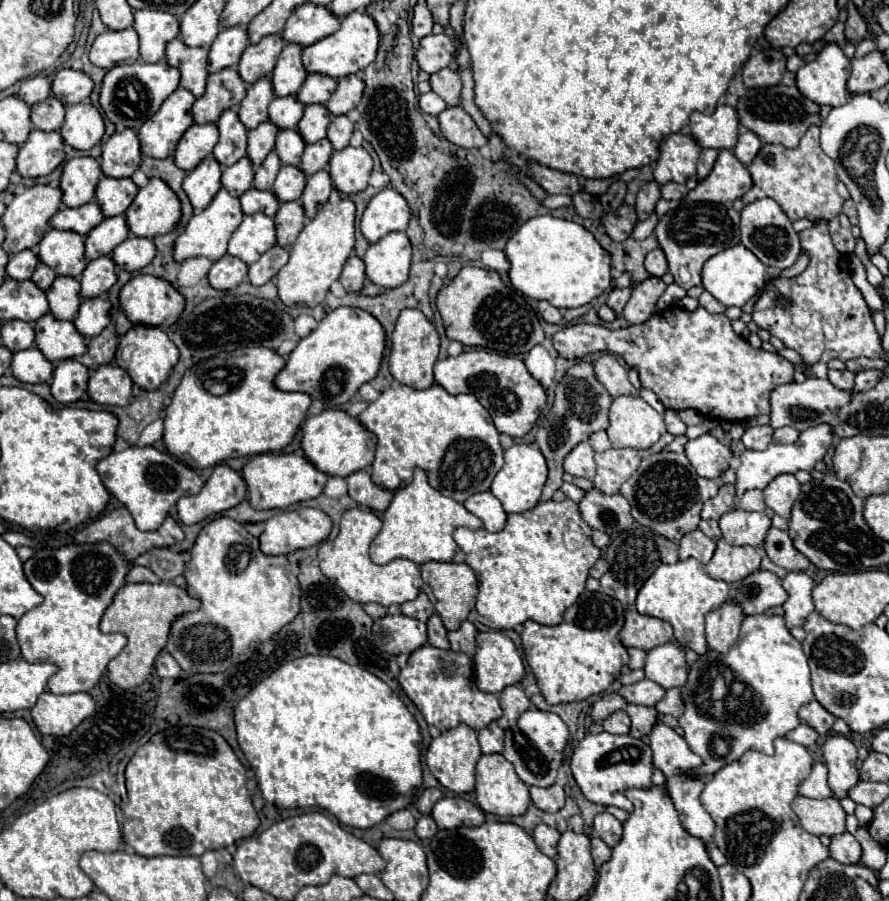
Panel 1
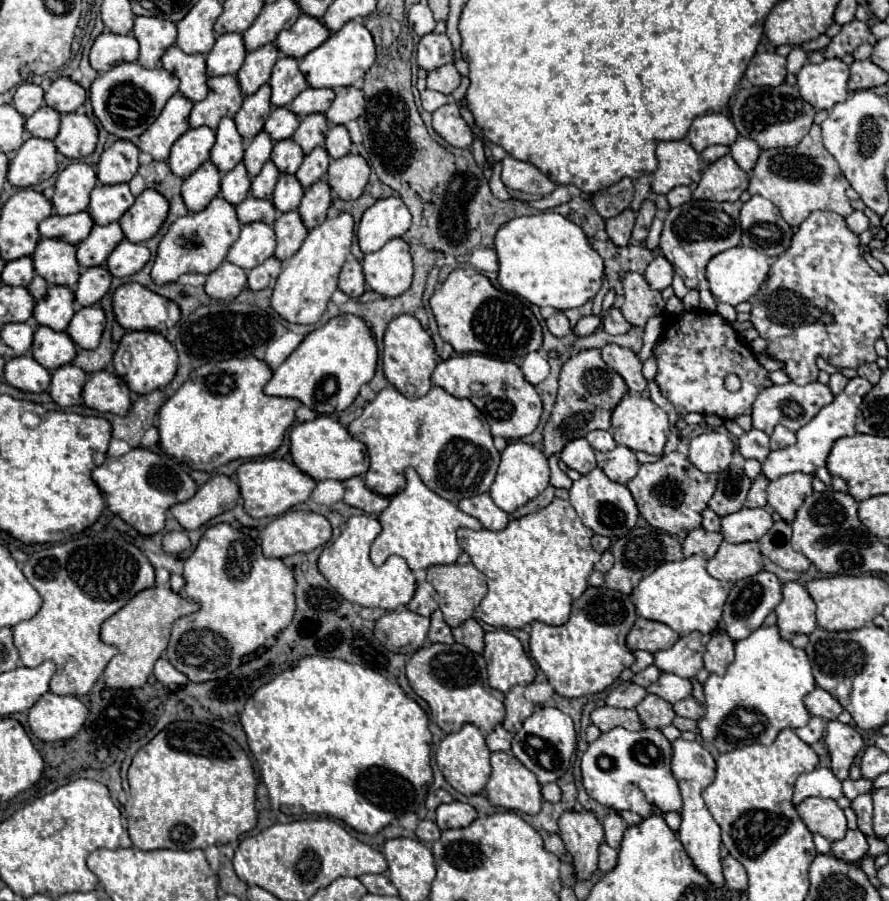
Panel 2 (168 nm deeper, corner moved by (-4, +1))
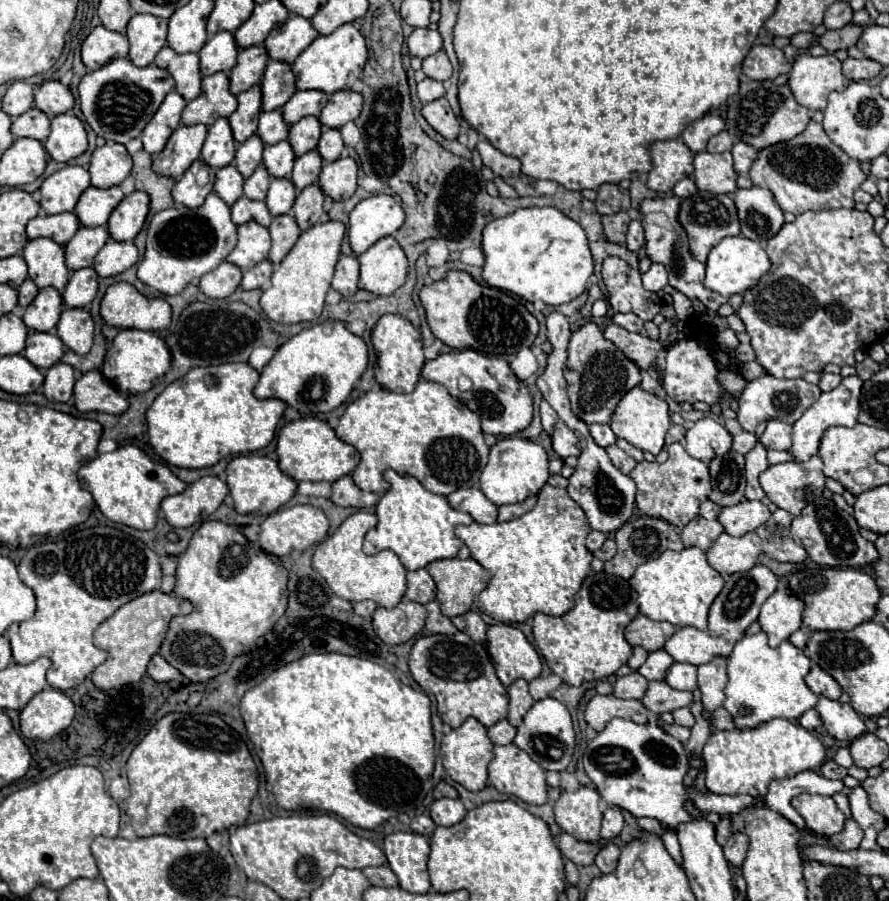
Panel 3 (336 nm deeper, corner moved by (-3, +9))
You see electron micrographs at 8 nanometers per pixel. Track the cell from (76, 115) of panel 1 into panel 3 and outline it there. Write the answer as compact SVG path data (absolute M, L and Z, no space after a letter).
M64 112L52 118L52 132L44 142L46 152L58 160L68 162L88 150L88 134L84 122L72 112Z

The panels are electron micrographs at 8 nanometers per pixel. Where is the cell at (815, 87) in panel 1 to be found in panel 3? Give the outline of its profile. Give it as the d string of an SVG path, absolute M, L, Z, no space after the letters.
M804 52L794 60L788 84L798 104L810 110L824 110L828 94L846 88L846 78L842 76L842 62L834 54L816 58Z

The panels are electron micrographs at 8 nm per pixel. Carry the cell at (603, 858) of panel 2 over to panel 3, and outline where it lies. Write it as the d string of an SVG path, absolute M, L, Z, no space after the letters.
M604 842L604 846L600 848L598 856L594 858L594 864L600 868L602 874L608 874L608 872L614 872L616 864L618 864L618 858L620 858L620 848L618 844L614 842Z

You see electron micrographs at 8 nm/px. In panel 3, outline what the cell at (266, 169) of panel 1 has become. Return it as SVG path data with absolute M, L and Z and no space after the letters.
M258 166L256 172L244 182L244 196L250 200L264 200L270 186L270 174L264 166Z

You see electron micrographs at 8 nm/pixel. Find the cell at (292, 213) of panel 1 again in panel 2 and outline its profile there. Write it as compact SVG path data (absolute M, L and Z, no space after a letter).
M291 210L291 212L277 216L275 234L277 234L275 258L279 258L283 262L299 250L299 246L303 244L305 236L307 236L307 228L303 226L303 220L299 220L299 214L295 210Z

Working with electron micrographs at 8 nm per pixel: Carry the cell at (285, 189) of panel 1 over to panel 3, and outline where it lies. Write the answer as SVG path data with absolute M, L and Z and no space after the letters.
M274 178L266 196L266 206L272 216L288 214L296 200L296 188L288 178Z

